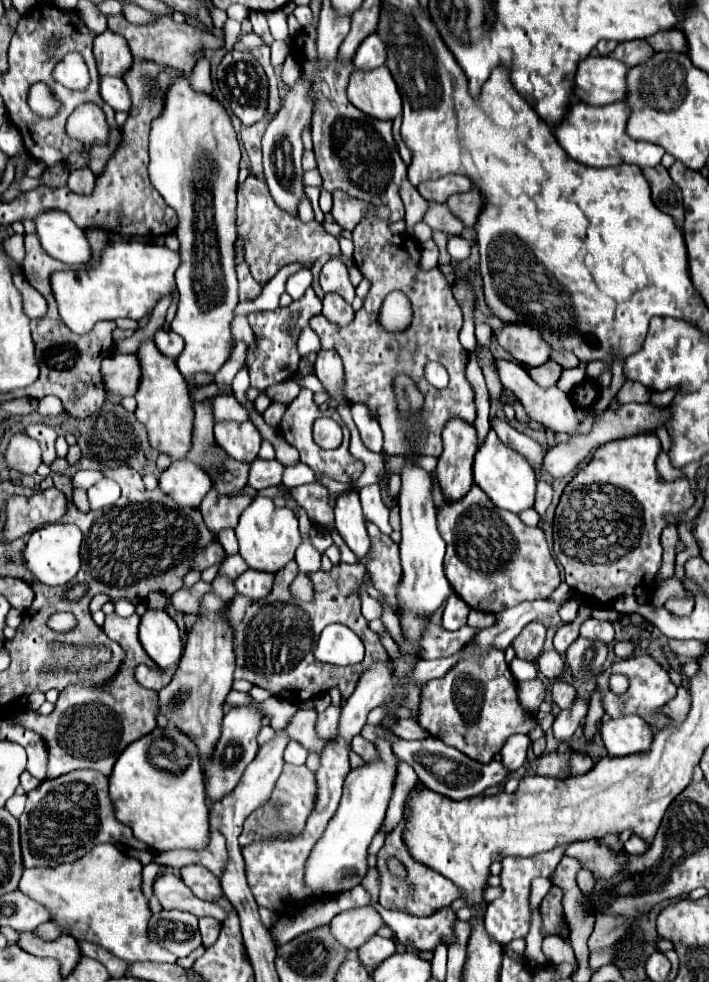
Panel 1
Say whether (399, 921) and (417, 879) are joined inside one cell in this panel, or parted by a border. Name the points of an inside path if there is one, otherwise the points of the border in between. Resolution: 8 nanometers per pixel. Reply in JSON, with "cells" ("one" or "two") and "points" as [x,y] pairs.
{"cells":"two","points":[[379,903],[390,910],[406,911],[408,914],[417,915],[417,917],[433,914],[443,907],[450,907]]}

